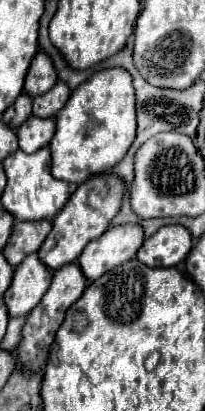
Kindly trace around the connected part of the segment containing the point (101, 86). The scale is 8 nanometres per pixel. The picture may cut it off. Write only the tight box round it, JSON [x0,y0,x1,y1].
[50,67,136,183]

